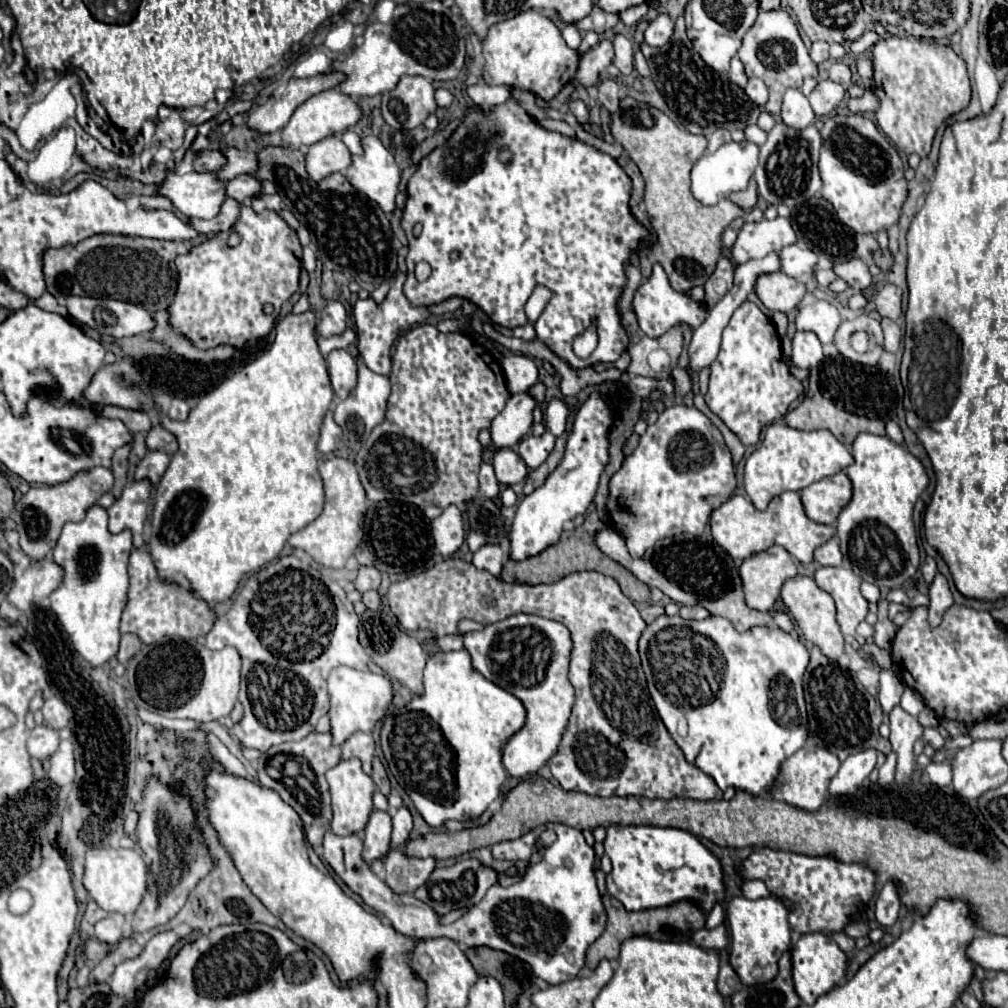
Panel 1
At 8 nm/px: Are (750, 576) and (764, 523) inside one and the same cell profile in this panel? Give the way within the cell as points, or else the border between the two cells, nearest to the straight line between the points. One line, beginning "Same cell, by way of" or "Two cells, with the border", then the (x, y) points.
Two cells, with the border (741, 562), (750, 558), (754, 553), (765, 551), (774, 545), (779, 545), (783, 546), (800, 566)

